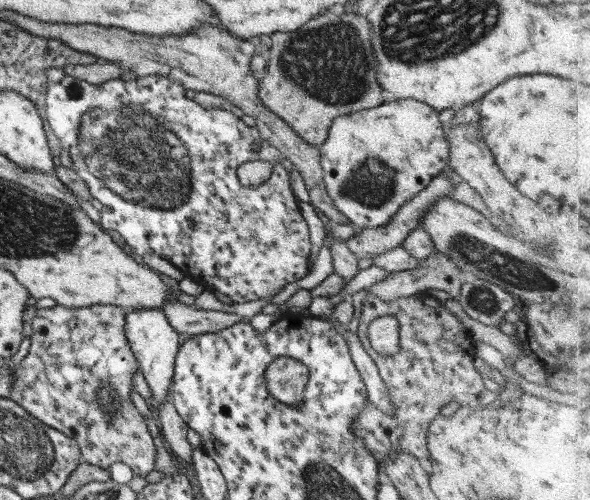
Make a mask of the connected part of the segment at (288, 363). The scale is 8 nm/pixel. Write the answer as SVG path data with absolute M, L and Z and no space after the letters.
M280 356L266 368L266 387L280 402L296 408L302 398L309 379L309 370L297 359Z

